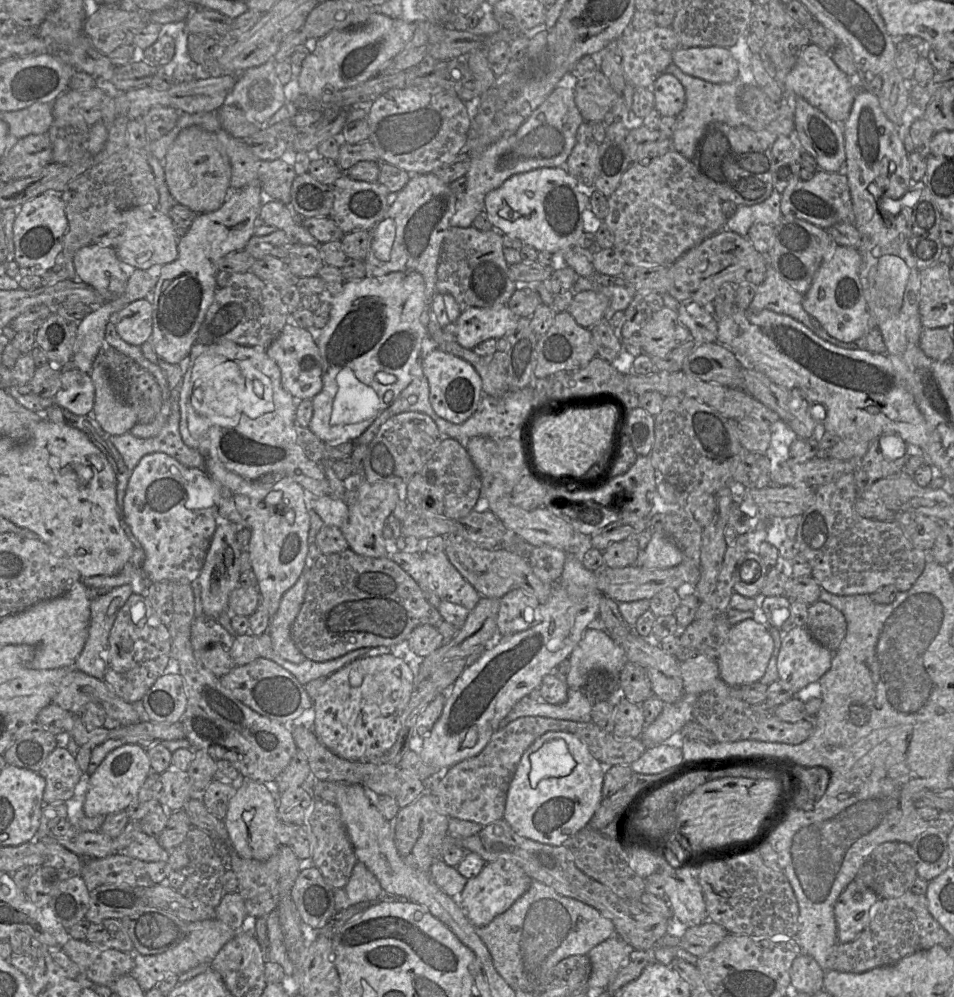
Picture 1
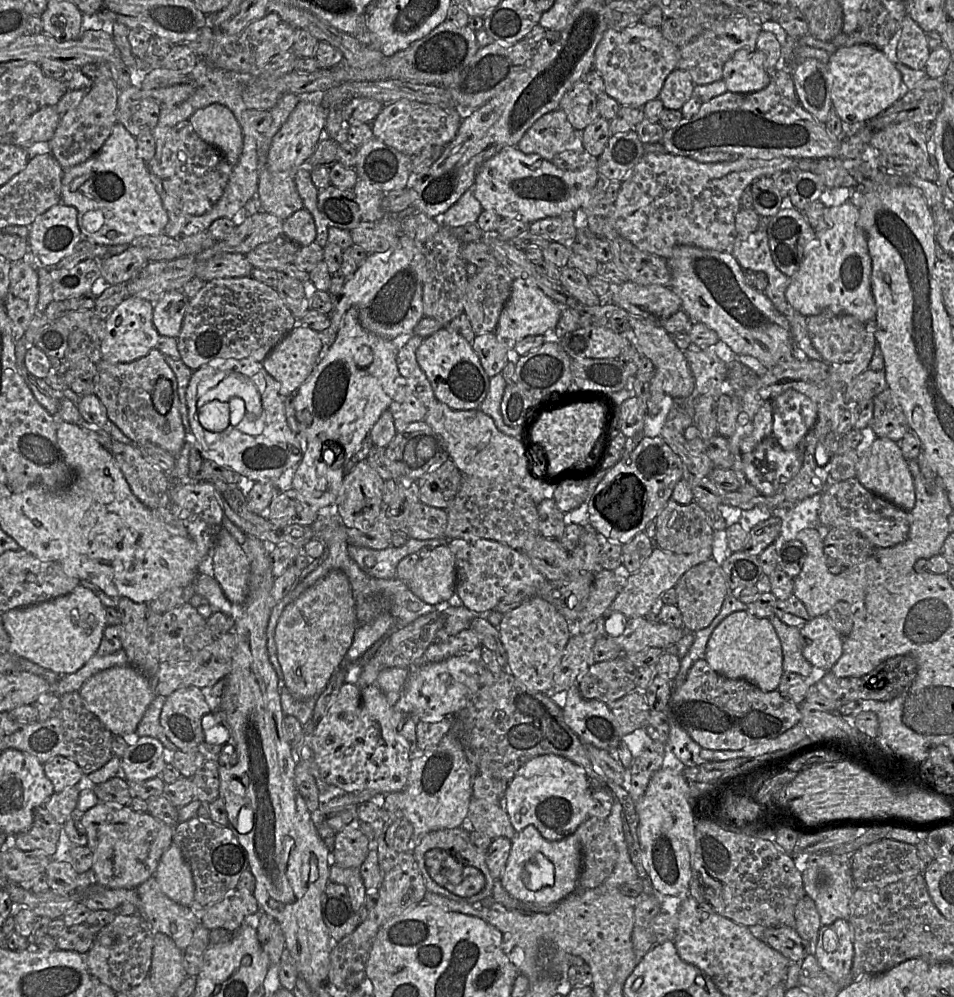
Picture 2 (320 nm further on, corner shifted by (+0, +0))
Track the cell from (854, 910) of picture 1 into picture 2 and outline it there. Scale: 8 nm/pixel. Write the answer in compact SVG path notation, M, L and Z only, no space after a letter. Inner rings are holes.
M837 919L819 930L814 956L820 967L834 981L846 979L854 957L853 929L848 920Z

